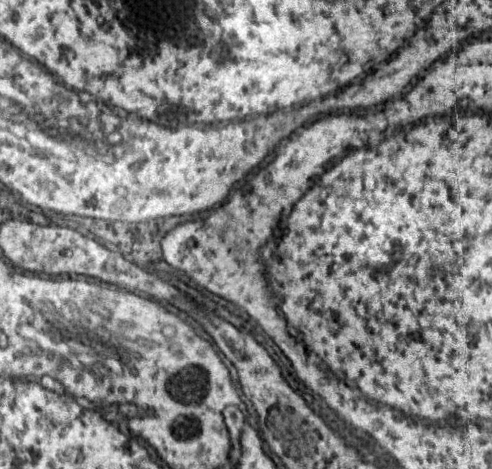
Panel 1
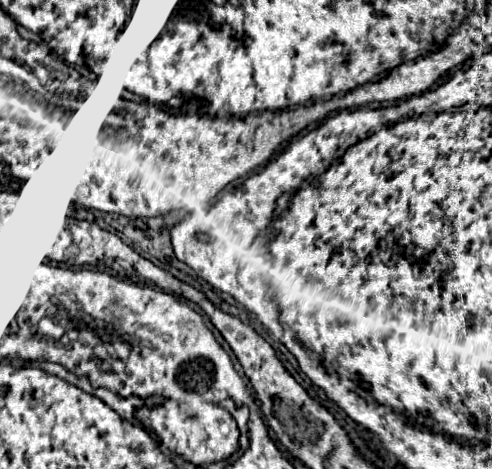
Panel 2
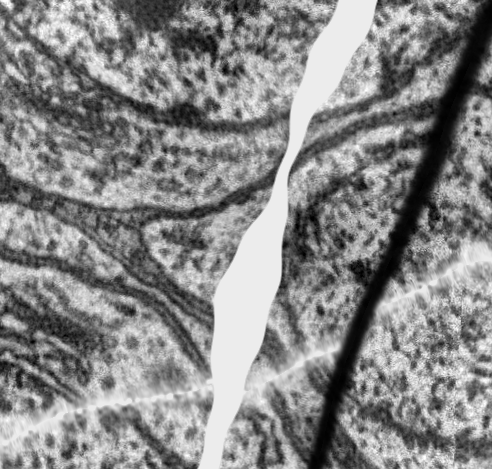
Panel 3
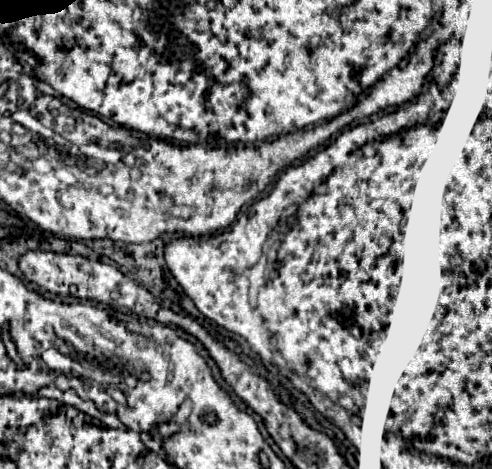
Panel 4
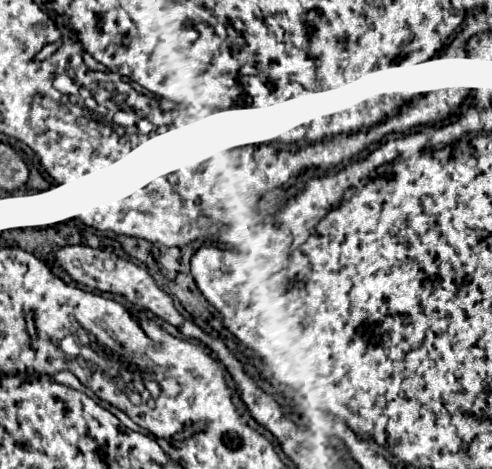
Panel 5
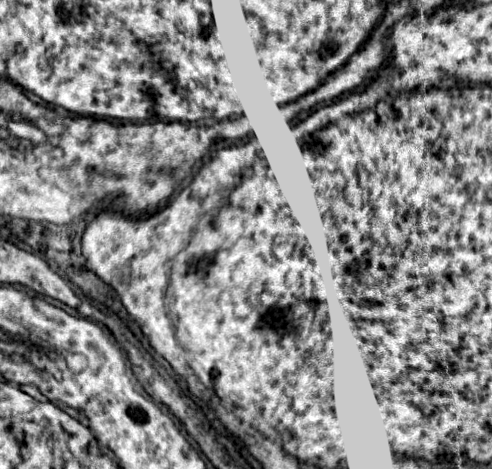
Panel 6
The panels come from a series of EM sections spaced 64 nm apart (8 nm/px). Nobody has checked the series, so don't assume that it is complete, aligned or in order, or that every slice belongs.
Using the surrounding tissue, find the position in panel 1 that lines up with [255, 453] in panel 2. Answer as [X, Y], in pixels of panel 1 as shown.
[253, 467]

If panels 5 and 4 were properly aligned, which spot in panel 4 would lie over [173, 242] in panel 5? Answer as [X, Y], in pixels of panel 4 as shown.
[141, 235]

